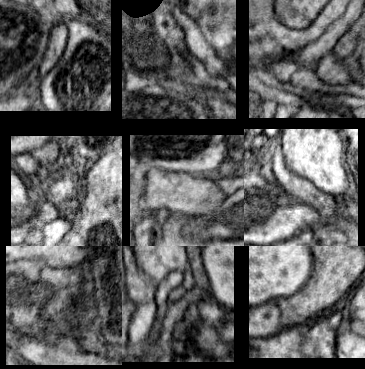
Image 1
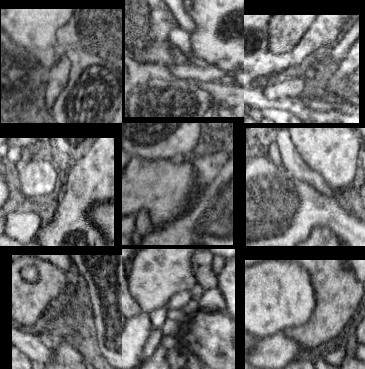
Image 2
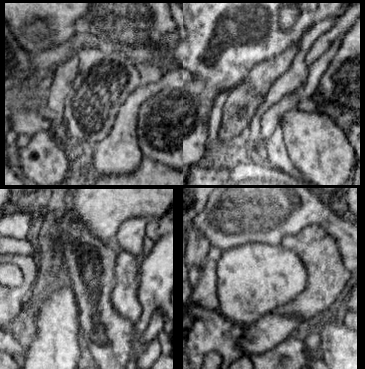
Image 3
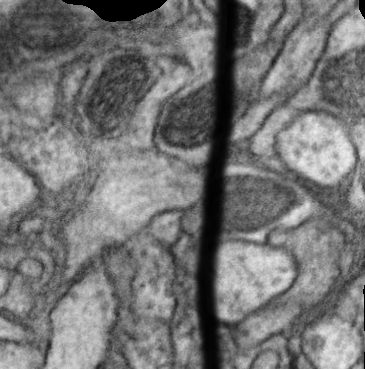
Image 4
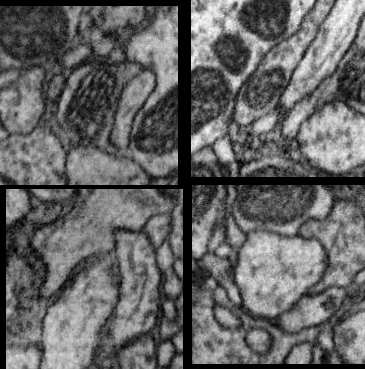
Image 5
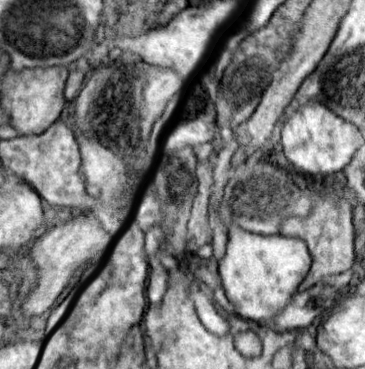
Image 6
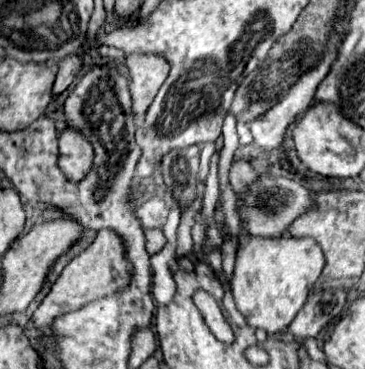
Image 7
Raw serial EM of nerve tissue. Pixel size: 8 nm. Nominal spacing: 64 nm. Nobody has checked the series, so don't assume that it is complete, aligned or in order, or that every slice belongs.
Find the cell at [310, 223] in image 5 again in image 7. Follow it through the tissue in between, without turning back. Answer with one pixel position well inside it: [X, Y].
[342, 221]

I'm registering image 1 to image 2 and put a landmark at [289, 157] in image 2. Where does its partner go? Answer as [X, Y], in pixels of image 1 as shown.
[280, 166]

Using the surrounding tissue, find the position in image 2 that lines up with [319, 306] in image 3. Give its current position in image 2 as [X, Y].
[332, 326]

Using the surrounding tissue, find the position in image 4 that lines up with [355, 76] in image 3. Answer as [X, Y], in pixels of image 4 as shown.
[347, 75]

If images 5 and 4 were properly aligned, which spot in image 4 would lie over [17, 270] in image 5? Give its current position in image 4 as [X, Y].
[24, 265]

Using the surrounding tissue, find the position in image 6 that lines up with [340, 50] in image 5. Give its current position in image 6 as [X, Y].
[319, 51]

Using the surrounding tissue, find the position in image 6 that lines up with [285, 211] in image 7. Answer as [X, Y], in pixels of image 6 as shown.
[272, 208]

